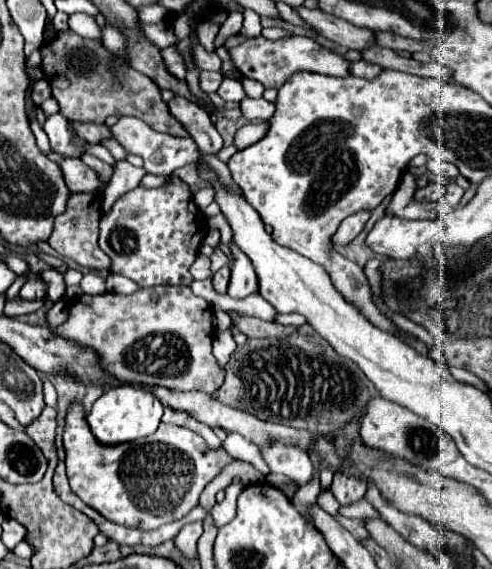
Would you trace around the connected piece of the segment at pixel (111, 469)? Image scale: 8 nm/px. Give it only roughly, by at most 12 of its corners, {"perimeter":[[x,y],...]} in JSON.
{"perimeter":[[65,415],[69,485],[125,527],[185,517],[235,461],[199,433],[99,445]]}

